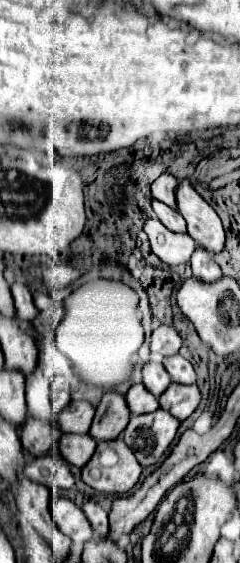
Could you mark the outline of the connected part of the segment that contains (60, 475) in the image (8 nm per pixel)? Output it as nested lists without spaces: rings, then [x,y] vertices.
[[[57,450],[27,462],[23,474],[27,474],[27,478],[31,478],[31,482],[43,484],[47,488],[69,490],[75,484],[71,466],[61,458],[61,454]]]

